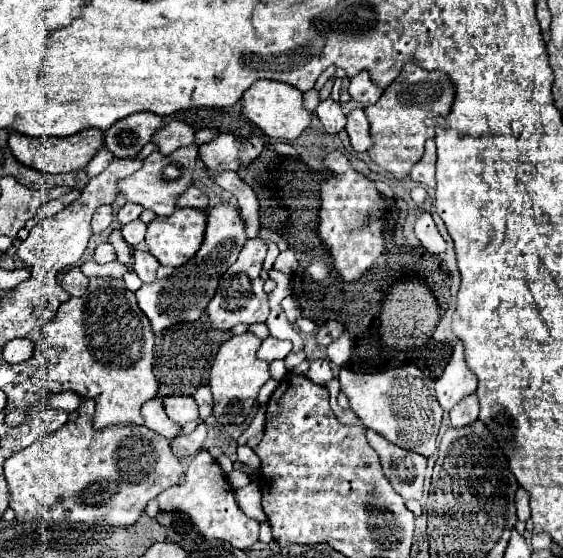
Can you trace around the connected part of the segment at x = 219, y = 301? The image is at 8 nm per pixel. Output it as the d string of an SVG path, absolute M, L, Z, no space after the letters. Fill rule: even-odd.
M248 239L244 243L238 261L222 275L220 285L216 289L214 299L208 303L208 317L212 327L220 331L228 331L234 325L240 323L264 323L270 315L270 305L268 305L268 295L262 291L262 279L260 279L260 269L266 257L266 243L262 239Z

